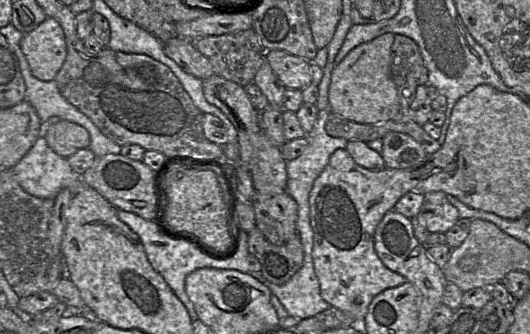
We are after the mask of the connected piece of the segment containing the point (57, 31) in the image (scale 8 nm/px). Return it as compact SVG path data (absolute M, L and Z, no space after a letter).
M47 17L35 29L23 35L21 49L34 77L41 81L54 80L67 56L67 46L62 26L54 18Z

